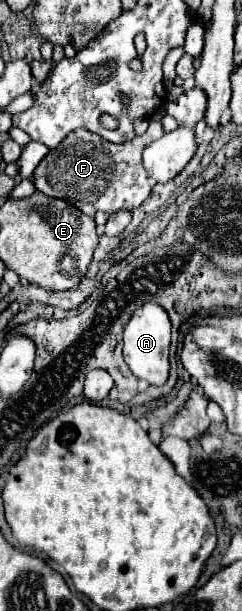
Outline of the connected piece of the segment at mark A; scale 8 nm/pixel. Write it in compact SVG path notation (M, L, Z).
M145 304L133 314L123 332L123 358L129 370L153 386L163 386L169 378L169 346L171 346L171 320L159 304Z

